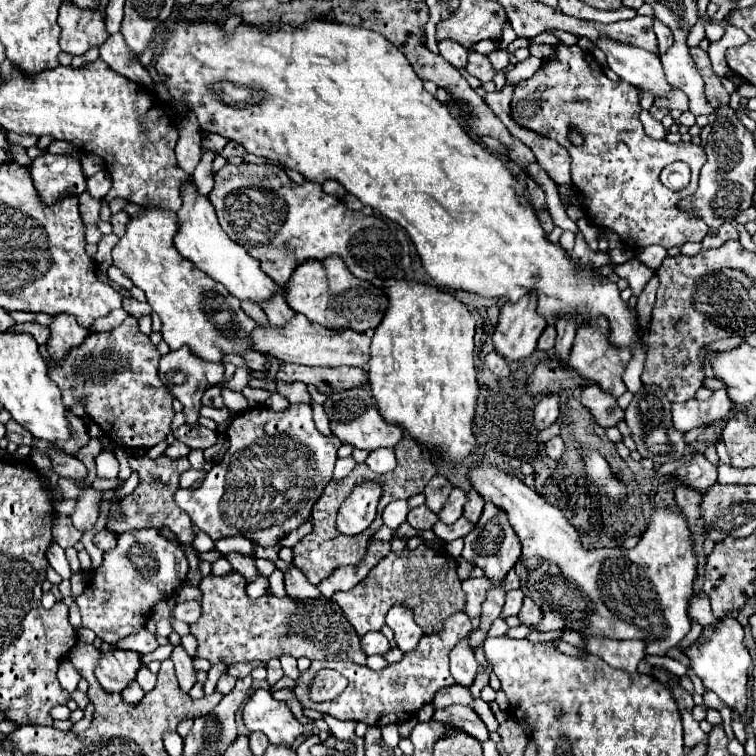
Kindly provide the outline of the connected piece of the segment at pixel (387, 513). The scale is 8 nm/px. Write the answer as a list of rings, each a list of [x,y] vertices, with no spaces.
[[[393,501],[393,503],[389,503],[389,505],[385,507],[385,511],[383,511],[383,521],[385,521],[387,527],[391,527],[391,529],[395,531],[395,529],[399,529],[399,527],[405,523],[407,513],[409,513],[407,501]]]

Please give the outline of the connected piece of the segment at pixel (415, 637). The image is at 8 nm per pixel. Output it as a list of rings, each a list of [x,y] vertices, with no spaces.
[[[395,605],[387,613],[387,625],[393,629],[395,643],[403,653],[413,651],[413,647],[417,647],[417,643],[423,635],[421,627],[413,619],[413,613],[407,607],[401,607],[401,605]]]

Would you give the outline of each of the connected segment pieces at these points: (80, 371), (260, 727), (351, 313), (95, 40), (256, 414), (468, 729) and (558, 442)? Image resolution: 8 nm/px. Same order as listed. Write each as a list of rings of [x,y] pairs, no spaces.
[[[127,317],[119,327],[105,331],[105,333],[89,333],[79,347],[73,347],[65,355],[63,361],[53,361],[53,367],[49,367],[49,377],[61,387],[65,407],[73,407],[81,403],[87,411],[87,415],[103,429],[105,437],[117,443],[125,443],[129,449],[131,447],[153,447],[159,441],[163,441],[169,433],[171,419],[173,419],[173,407],[171,407],[171,395],[165,399],[165,387],[157,375],[159,367],[159,351],[151,343],[147,335],[139,331],[137,319]]]
[[[257,689],[243,707],[243,723],[247,731],[261,731],[269,743],[291,747],[295,737],[311,731],[311,725],[301,725],[283,701],[273,699],[271,691]]]
[[[333,255],[323,261],[307,259],[305,263],[301,263],[301,267],[297,267],[297,271],[293,271],[291,281],[285,285],[285,301],[289,303],[289,307],[295,313],[303,313],[313,323],[319,323],[329,329],[351,329],[357,333],[363,333],[367,329],[375,329],[381,323],[385,307],[387,307],[387,295],[383,289],[377,289],[369,281],[361,281],[355,275],[351,275],[347,271],[345,263]]]
[[[63,3],[59,9],[59,47],[73,57],[85,55],[107,41],[105,13],[101,9],[79,9],[75,3]]]
[[[293,403],[293,405],[289,405],[285,411],[279,411],[279,413],[275,413],[275,411],[267,409],[267,407],[247,409],[245,413],[235,415],[231,427],[227,429],[227,437],[229,437],[229,441],[231,441],[231,447],[227,449],[223,461],[217,463],[217,465],[213,465],[213,467],[209,469],[207,479],[201,481],[201,487],[199,487],[199,489],[195,489],[195,491],[191,491],[191,489],[179,489],[179,491],[175,493],[175,503],[177,503],[181,509],[185,509],[185,511],[189,513],[191,521],[193,521],[201,531],[205,531],[213,541],[217,541],[217,539],[221,539],[221,537],[243,535],[243,537],[251,539],[251,541],[257,543],[257,545],[273,547],[273,545],[279,543],[279,539],[283,539],[287,533],[291,533],[293,529],[301,527],[301,525],[309,519],[309,515],[311,515],[311,505],[321,497],[323,487],[325,487],[327,481],[331,481],[331,477],[333,477],[333,467],[335,467],[335,461],[337,461],[337,449],[339,449],[343,443],[341,443],[335,435],[325,437],[325,435],[315,427],[313,415],[311,415],[311,407],[309,407],[307,403]]]
[[[451,705],[437,709],[432,717],[433,721],[441,721],[445,725],[451,725],[453,729],[465,731],[467,735],[473,735],[477,741],[487,741],[489,731],[485,723],[479,719],[479,715],[465,705]]]
[[[555,437],[555,439],[547,441],[547,443],[545,443],[545,453],[547,453],[551,459],[559,461],[561,455],[563,455],[563,439],[561,439],[561,437]]]

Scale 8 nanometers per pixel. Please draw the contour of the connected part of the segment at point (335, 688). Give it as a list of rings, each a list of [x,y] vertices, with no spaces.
[[[321,671],[314,677],[309,687],[309,696],[312,701],[329,701],[340,695],[347,687],[347,679],[337,671]]]

